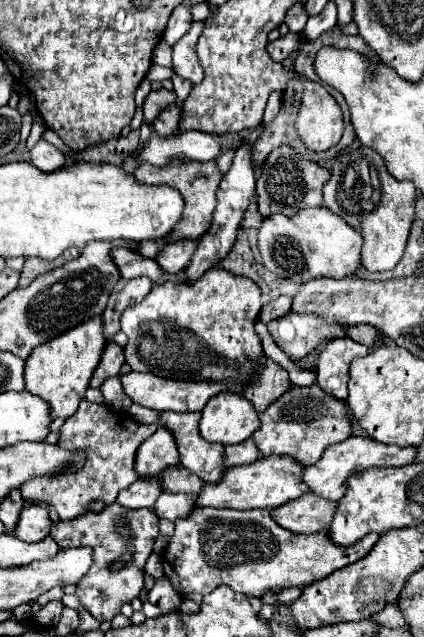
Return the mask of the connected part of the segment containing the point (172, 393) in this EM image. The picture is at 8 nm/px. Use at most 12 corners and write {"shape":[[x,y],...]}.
{"shape":[[120,374],[132,402],[158,412],[202,410],[242,384],[192,384]]}

